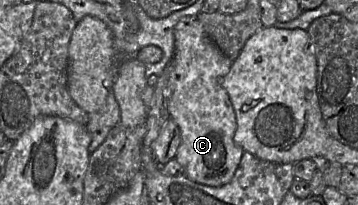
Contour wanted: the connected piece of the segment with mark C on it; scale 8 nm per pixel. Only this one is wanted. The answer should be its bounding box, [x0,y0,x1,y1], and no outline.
[165,17,245,187]

